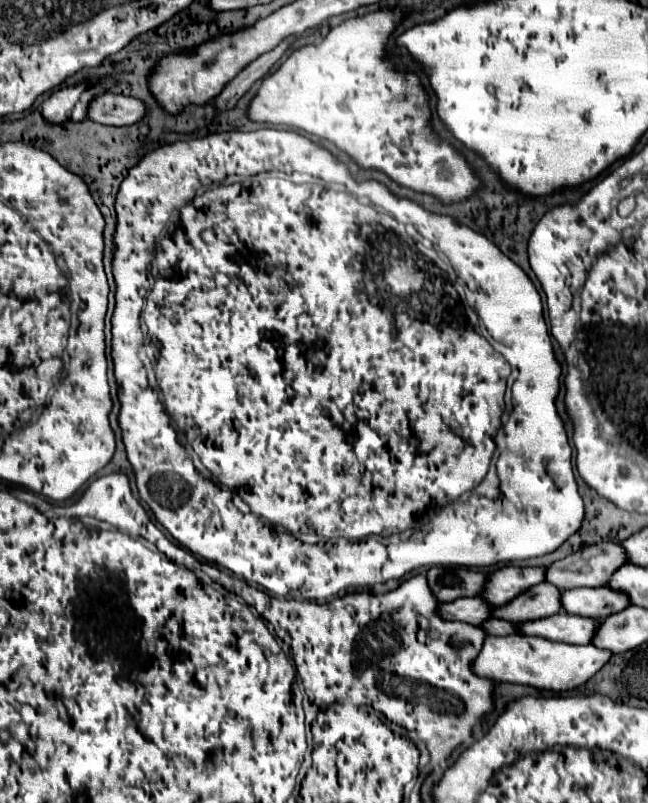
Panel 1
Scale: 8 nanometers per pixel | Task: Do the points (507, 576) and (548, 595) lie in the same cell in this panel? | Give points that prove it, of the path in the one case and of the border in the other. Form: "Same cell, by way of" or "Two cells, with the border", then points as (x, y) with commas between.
Two cells, with the border (492, 607), (509, 604), (509, 601), (512, 601), (519, 593), (524, 593), (527, 589), (532, 588), (533, 585), (545, 582)

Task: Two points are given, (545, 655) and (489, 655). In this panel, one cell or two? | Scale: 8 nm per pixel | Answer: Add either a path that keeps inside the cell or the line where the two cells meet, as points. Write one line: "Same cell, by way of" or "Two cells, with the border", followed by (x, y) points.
Same cell, by way of (523, 662)

